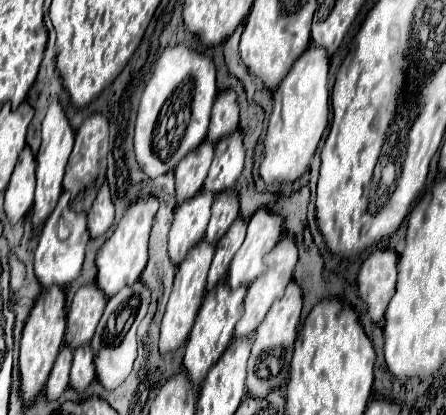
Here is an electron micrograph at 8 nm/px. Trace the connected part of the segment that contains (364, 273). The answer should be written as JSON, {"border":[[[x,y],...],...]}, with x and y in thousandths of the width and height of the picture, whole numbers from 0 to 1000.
{"border":[[[841,602],[805,651],[805,713],[823,733],[823,761],[836,776],[859,771],[863,742],[881,713],[890,675],[890,622],[895,617],[881,602]]]}

